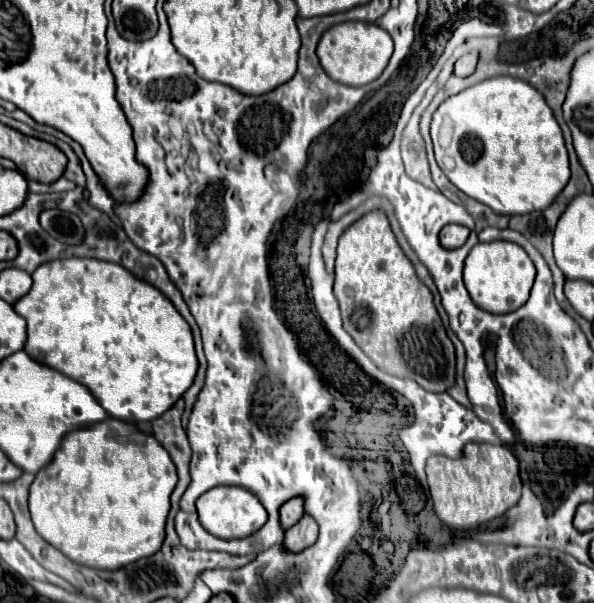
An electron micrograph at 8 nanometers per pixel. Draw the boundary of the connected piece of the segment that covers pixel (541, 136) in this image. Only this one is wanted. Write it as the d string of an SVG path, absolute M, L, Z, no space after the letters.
M512 76L488 78L446 98L432 116L430 136L436 162L448 180L466 196L490 206L496 214L512 216L548 208L570 178L568 150L552 110L536 88Z

